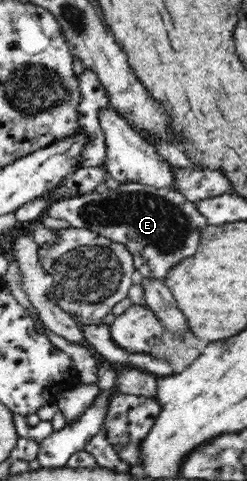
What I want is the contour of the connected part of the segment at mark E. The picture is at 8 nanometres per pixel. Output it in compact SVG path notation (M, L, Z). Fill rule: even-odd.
M134 182L121 183L116 189L109 188L104 193L92 191L82 196L56 201L47 207L45 215L54 219L64 219L74 227L89 229L98 235L109 237L116 243L123 243L133 255L137 276L156 277L163 281L174 265L196 252L200 230L208 224L206 218L197 210L196 204L188 201L173 188L154 187Z

